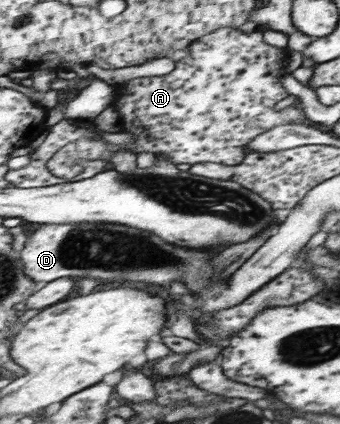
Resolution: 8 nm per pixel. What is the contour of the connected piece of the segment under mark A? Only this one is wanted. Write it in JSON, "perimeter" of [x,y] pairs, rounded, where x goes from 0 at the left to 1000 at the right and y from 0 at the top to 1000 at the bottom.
{"perimeter":[[[659,61],[621,80],[606,80],[565,99],[562,127],[515,146],[515,160],[500,172],[482,179],[397,184],[350,222],[350,231],[338,236],[344,255],[335,259],[341,257],[356,276],[362,307],[394,318],[388,337],[338,342],[297,328],[235,325],[221,335],[203,335],[197,344],[182,344],[144,382],[132,382],[132,392],[171,420],[185,425],[218,420],[244,401],[244,394],[224,384],[226,375],[321,380],[321,373],[356,351],[379,354],[397,366],[409,358],[444,358],[456,368],[476,363],[500,373],[509,387],[565,389],[585,382],[638,382],[668,392],[709,387],[732,363],[724,344],[776,311],[829,292],[906,288],[897,264],[876,243],[826,259],[809,255],[826,236],[850,226],[850,212],[832,203],[821,182],[826,170],[844,170],[847,134],[844,113],[809,113],[785,104],[768,71],[726,78]]]}

